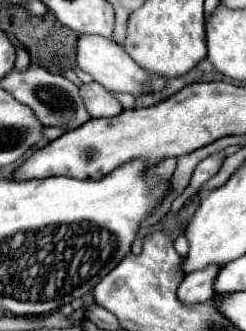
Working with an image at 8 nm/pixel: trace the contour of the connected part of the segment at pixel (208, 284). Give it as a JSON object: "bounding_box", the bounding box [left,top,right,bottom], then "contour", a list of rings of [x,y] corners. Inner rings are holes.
{"bounding_box":[177,266,221,304],"contour":[[[205,266],[205,270],[197,270],[197,274],[187,274],[181,282],[177,296],[181,302],[195,304],[195,302],[207,302],[213,298],[213,282],[219,274],[221,266]]]}

